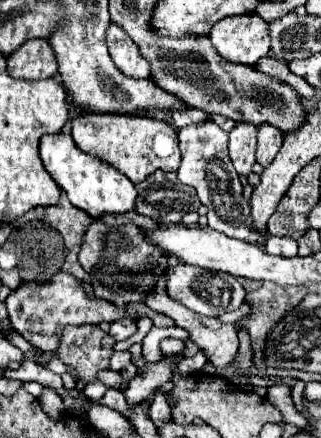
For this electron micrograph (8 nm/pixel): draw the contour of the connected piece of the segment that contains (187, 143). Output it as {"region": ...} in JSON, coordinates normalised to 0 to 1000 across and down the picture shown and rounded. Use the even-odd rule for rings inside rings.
{"region":[[[642,279],[623,288],[567,292],[555,301],[555,315],[561,315],[561,347],[567,347],[555,411],[567,420],[611,429],[623,461],[648,475],[648,489],[642,489],[648,516],[717,543],[741,543],[741,548],[816,562],[829,553],[829,530],[798,521],[779,493],[779,466],[754,470],[754,420],[704,347],[710,306],[692,292],[679,292],[667,279]]]}

